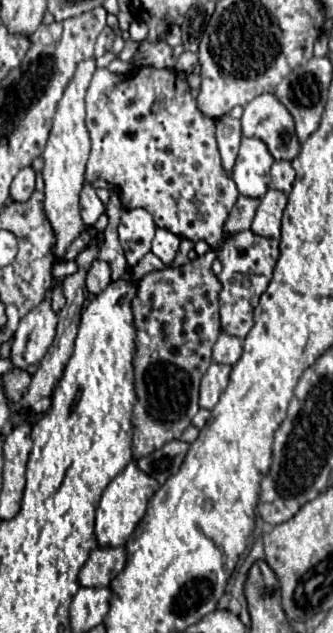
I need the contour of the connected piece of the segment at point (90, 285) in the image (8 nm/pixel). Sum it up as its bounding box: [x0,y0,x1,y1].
[86,260,110,294]

